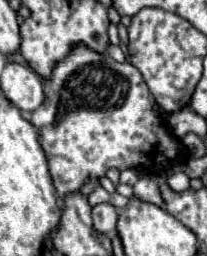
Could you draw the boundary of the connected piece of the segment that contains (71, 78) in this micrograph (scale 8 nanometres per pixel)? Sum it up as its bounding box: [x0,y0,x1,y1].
[30,43,186,197]

